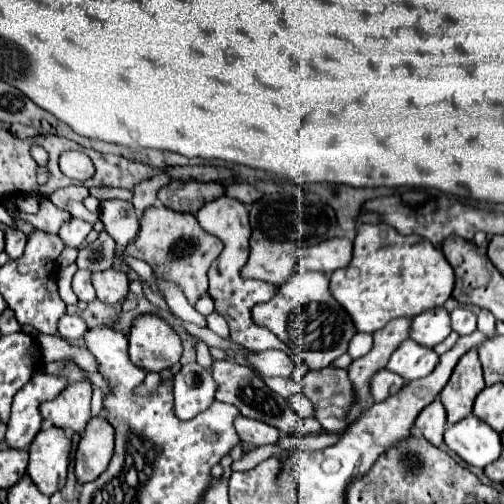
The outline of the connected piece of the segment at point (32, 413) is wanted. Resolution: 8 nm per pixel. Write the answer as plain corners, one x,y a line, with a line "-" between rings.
34,374
32,382
24,390
16,392
12,412
8,420
6,442
10,448
28,450
34,436
40,432
42,416
38,406
46,400
54,400
68,386
68,378
52,374

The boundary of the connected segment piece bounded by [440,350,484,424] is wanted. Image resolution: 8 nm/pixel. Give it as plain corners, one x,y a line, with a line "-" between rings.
470,350
460,358
448,384
440,392
440,400
448,412
448,424
456,424
472,414
474,398
480,390
484,390
482,366
476,354
476,350

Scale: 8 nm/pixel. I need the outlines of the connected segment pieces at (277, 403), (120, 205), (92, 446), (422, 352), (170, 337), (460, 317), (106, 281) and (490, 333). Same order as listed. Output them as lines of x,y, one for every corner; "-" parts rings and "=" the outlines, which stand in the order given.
226,358
226,360
214,360
212,362
212,374
218,382
218,390
216,390
216,400
220,402
228,402
228,404
234,404
242,416
246,418
252,418
252,420
260,420
260,422
266,422
274,428
278,428
280,432
284,434
298,434
298,436
308,436
308,434
318,434
322,432
320,424
314,420
314,418
300,418
292,406
288,404
286,398
282,398
280,394
272,392
270,388
266,388
264,380
254,372
250,370
248,366
242,366
242,364
236,364
232,358
=
104,200
100,204
100,220
106,232
120,246
128,246
138,234
138,218
132,202
126,200
=
92,418
76,450
76,478
80,484
96,480
114,452
114,430
106,418
=
404,340
388,362
388,370
400,374
406,382
428,376
438,364
438,354
432,348
418,346
412,340
=
146,314
134,320
130,336
130,360
146,372
172,368
182,356
182,344
176,332
158,316
=
462,306
450,314
450,320
452,320
452,330
458,332
460,336
472,334
476,330
476,316
=
104,270
92,274
92,284
96,288
96,298
106,304
118,304
128,296
130,280
122,270
=
482,310
482,312
478,314
478,330
480,330
482,334
486,334
488,338
494,338
494,336
496,336
496,318
492,318
490,312

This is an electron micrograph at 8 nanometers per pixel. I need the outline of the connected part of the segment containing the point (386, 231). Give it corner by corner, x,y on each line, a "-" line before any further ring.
362,224
354,240
354,256
350,266
336,270
330,278
330,292
350,314
356,332
372,334
394,318
414,318
422,310
438,308
450,298
454,288
454,272
452,266
446,262
442,250
434,248
426,238
402,236
396,232
396,228
384,226
386,224

